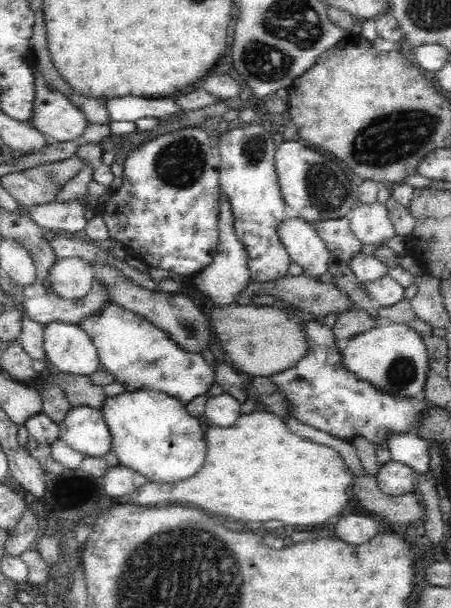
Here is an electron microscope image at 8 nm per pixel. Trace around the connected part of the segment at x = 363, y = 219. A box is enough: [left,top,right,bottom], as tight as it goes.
[348,204,394,245]

